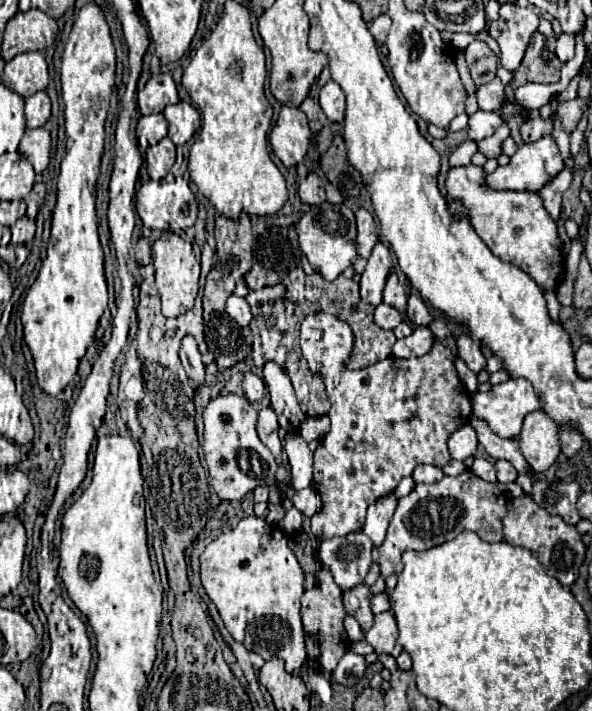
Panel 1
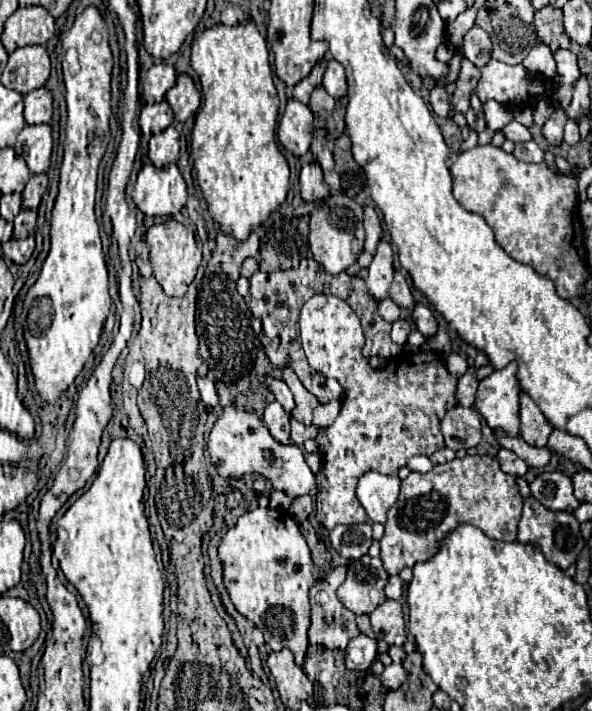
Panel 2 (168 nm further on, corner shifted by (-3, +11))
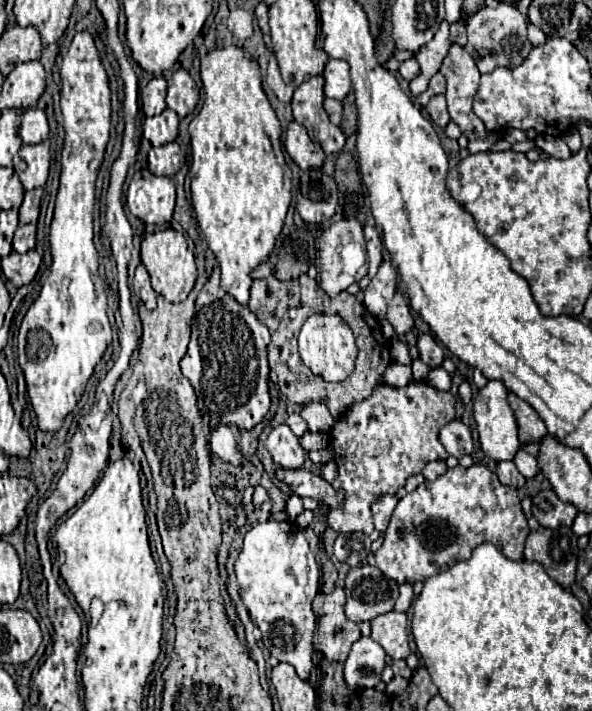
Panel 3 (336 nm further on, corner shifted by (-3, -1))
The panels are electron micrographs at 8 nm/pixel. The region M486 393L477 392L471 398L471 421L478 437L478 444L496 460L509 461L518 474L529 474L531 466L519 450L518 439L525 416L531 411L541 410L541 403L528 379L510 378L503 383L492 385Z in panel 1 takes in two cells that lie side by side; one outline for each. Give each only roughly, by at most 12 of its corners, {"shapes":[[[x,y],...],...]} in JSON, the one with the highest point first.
{"shapes":[[[510,378],[471,398],[471,417],[514,439],[541,410],[528,379]],[[481,419],[470,424],[478,444],[496,460],[509,461],[518,474],[531,466],[518,439],[499,437]]]}

